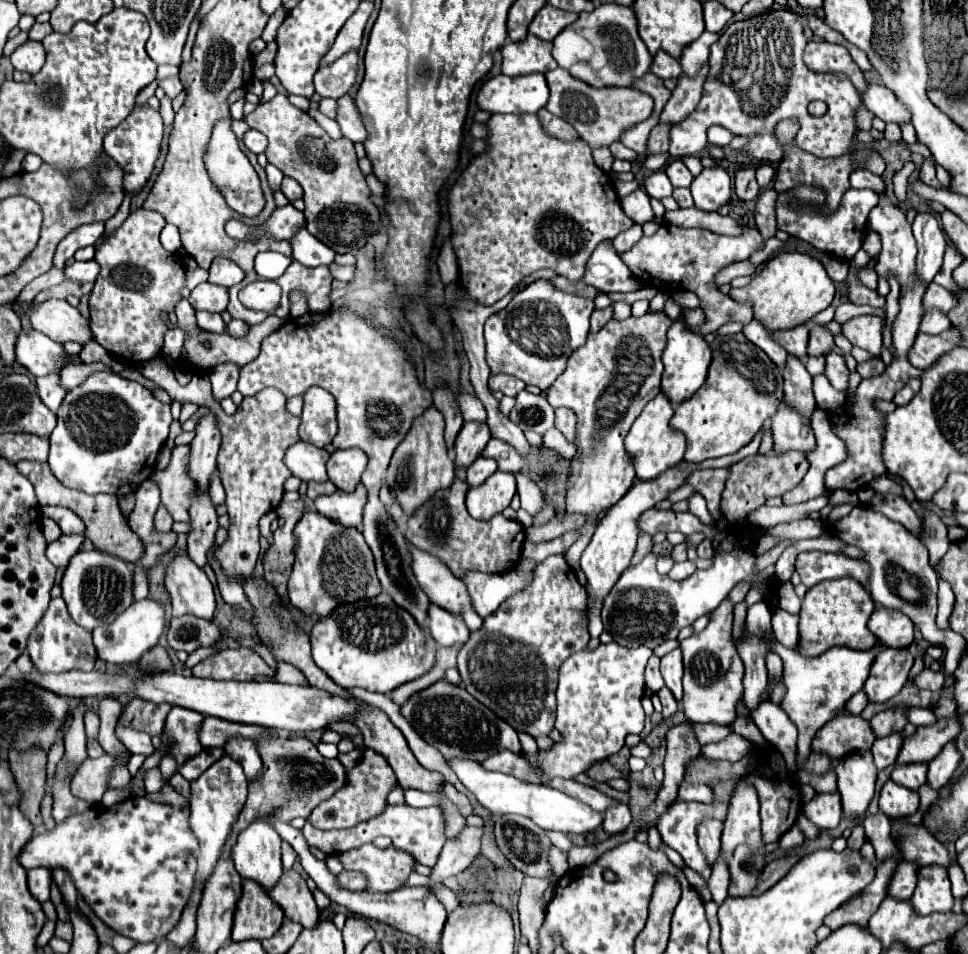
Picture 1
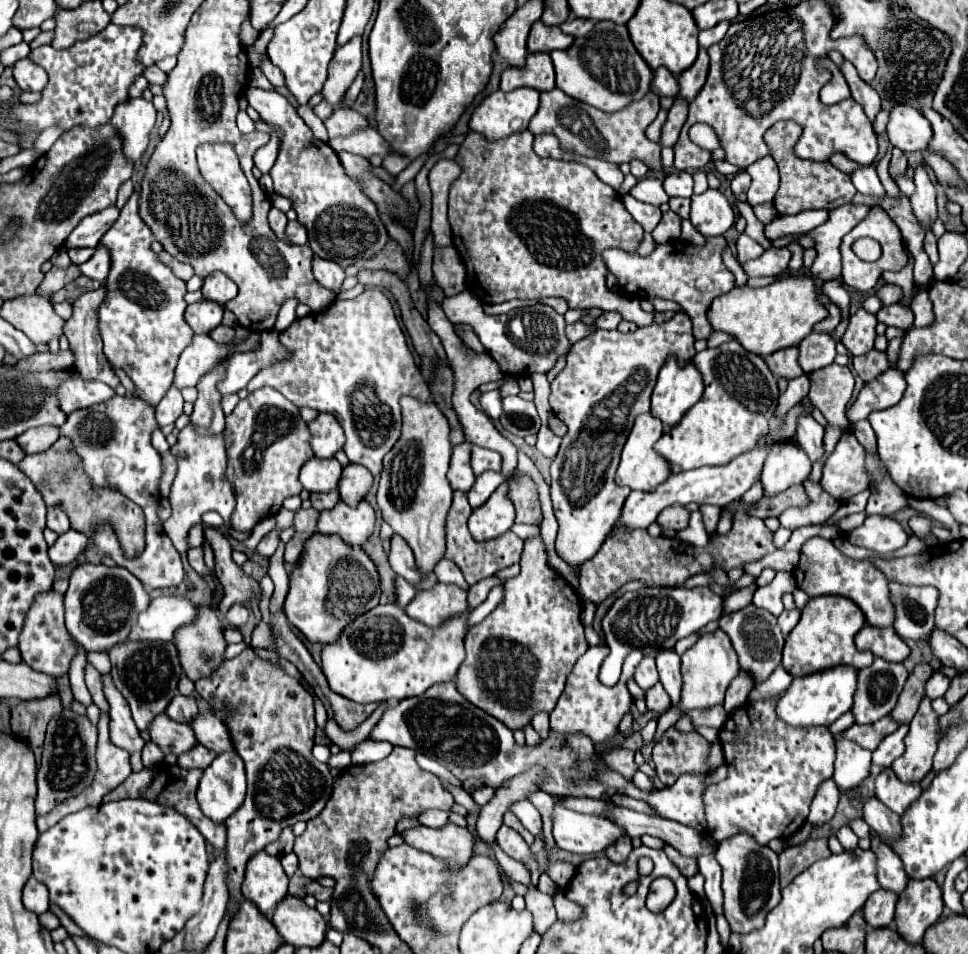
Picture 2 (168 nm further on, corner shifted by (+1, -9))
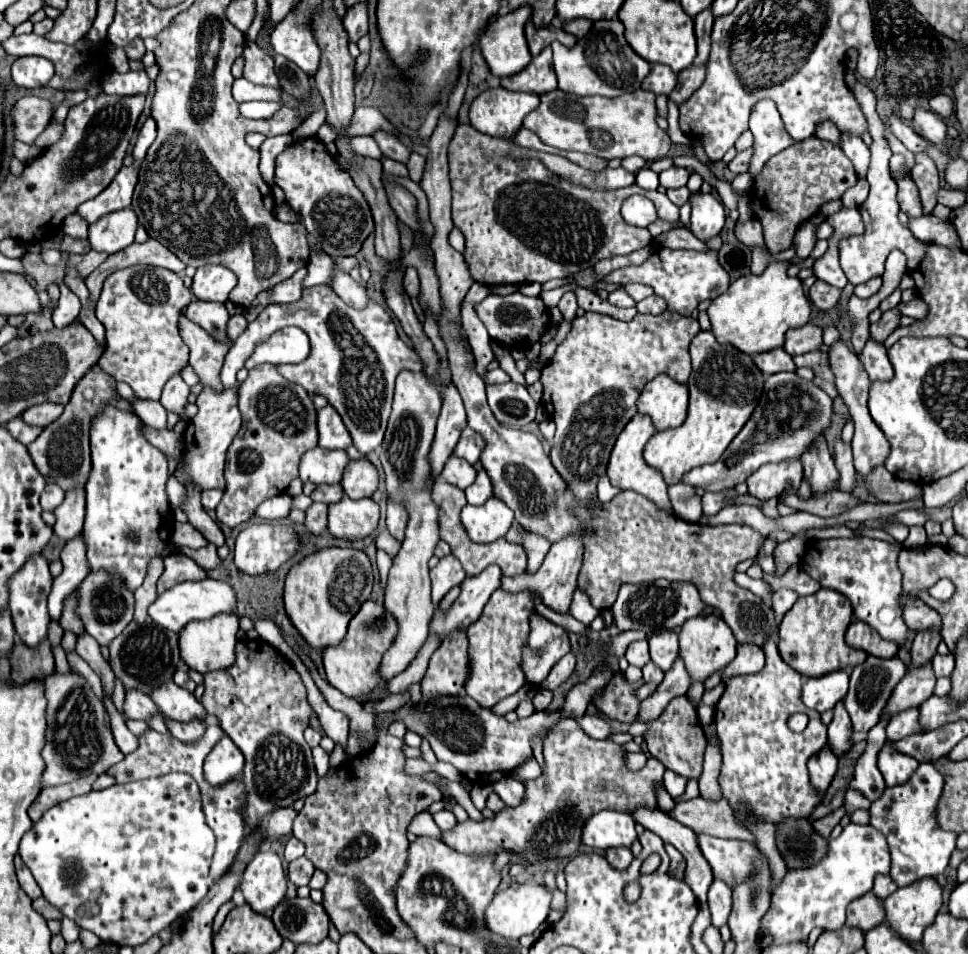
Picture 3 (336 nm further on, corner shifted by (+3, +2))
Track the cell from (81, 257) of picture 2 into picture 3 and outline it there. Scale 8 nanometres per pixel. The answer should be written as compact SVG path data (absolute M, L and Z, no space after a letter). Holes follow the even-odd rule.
M72 214L64 220L62 224L62 232L66 236L72 236L74 240L86 240L86 232L88 232L88 224L78 216L78 214Z

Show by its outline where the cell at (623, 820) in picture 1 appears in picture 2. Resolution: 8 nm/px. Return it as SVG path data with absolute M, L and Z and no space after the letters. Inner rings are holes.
M622 837L620 841L616 841L610 849L606 849L606 857L614 863L622 863L626 861L626 857L630 855L632 851L632 843L630 843L630 837Z

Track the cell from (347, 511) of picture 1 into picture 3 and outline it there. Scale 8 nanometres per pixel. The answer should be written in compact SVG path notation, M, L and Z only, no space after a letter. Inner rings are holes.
M342 496L340 502L328 506L328 530L342 540L360 540L370 536L378 526L378 518L380 518L380 508L372 498L352 500L348 496Z

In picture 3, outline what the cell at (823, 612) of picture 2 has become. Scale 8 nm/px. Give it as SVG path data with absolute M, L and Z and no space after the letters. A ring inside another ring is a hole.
M820 588L812 596L798 598L792 610L780 622L778 650L784 662L788 662L802 676L822 676L832 670L854 668L868 656L864 650L856 650L846 644L844 634L852 622L852 604L844 594Z

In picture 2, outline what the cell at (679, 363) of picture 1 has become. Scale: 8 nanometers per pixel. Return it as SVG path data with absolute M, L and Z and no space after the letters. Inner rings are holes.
M670 357L660 369L658 383L652 393L650 413L664 421L664 425L674 427L684 417L684 413L702 397L702 391L702 375L694 363L680 367L676 359Z

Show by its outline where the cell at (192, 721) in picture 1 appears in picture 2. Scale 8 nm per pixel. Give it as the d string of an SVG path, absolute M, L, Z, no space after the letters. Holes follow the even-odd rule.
M178 693L178 695L170 701L170 705L166 707L166 713L168 713L168 717L174 719L174 721L188 723L188 721L198 713L196 699L194 699L192 695L186 697L186 695L180 695L180 693Z

